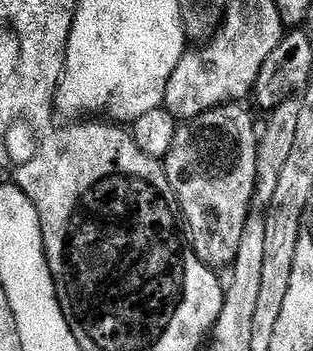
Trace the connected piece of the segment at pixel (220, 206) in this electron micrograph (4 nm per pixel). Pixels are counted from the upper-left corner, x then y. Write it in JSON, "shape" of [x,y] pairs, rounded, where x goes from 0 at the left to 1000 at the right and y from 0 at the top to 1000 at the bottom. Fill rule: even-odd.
{"shape":[[[757,293],[719,296],[658,316],[633,336],[629,356],[639,356],[649,373],[623,382],[610,405],[585,387],[585,379],[562,387],[543,427],[521,450],[518,476],[569,610],[578,615],[588,650],[591,641],[597,647],[604,664],[597,687],[601,695],[604,687],[610,692],[607,712],[661,761],[706,772],[706,764],[719,766],[744,752],[764,709],[783,624],[815,556],[827,390],[821,362],[815,373],[799,328]]]}

